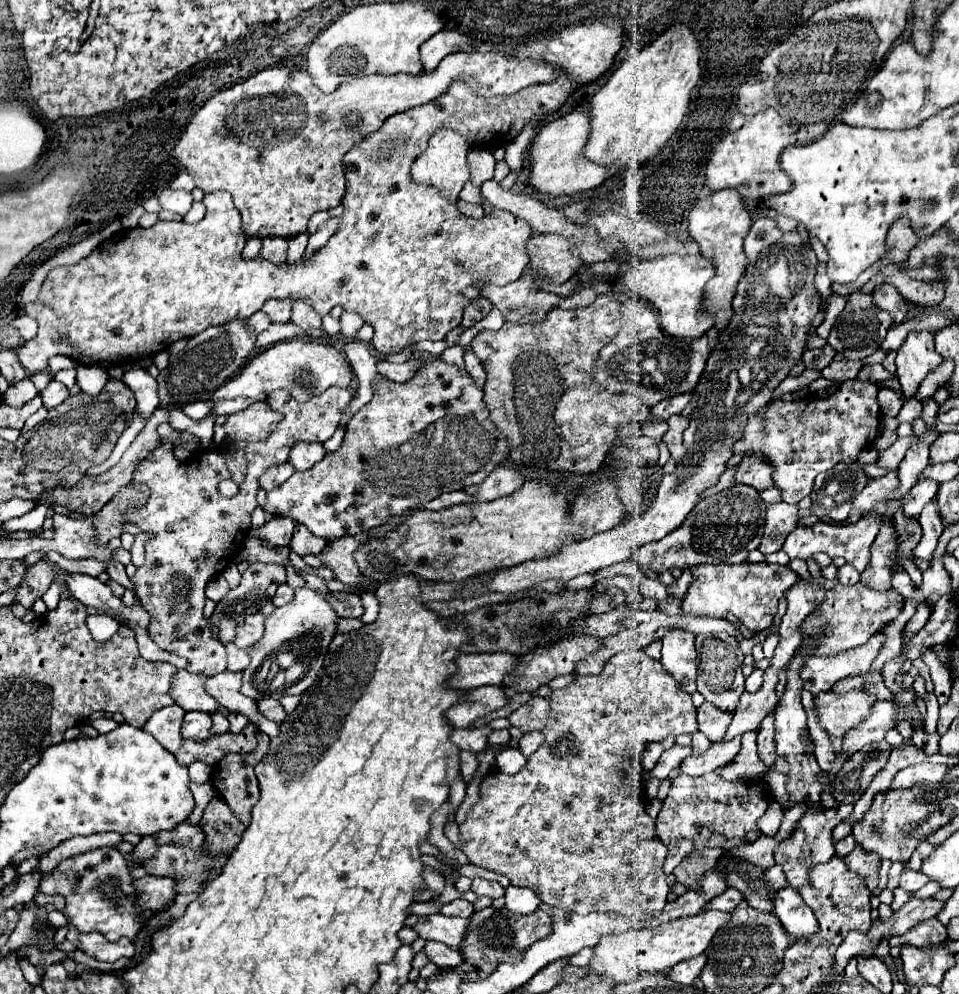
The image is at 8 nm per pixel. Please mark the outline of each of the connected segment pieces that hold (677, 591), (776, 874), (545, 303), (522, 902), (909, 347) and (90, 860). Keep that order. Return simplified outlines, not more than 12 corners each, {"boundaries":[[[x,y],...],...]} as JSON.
{"boundaries":[[[684,569],[675,584],[667,587],[669,595],[683,599],[692,579]],[[779,865],[766,870],[769,887],[773,897],[777,889],[788,887],[785,875]],[[527,273],[477,289],[511,323],[539,323],[565,299]],[[507,887],[505,907],[533,913],[539,897],[525,887]],[[909,333],[897,351],[897,379],[911,399],[941,357],[933,333]],[[115,847],[61,861],[39,889],[67,899],[75,929],[135,941],[151,911],[133,905]]]}

